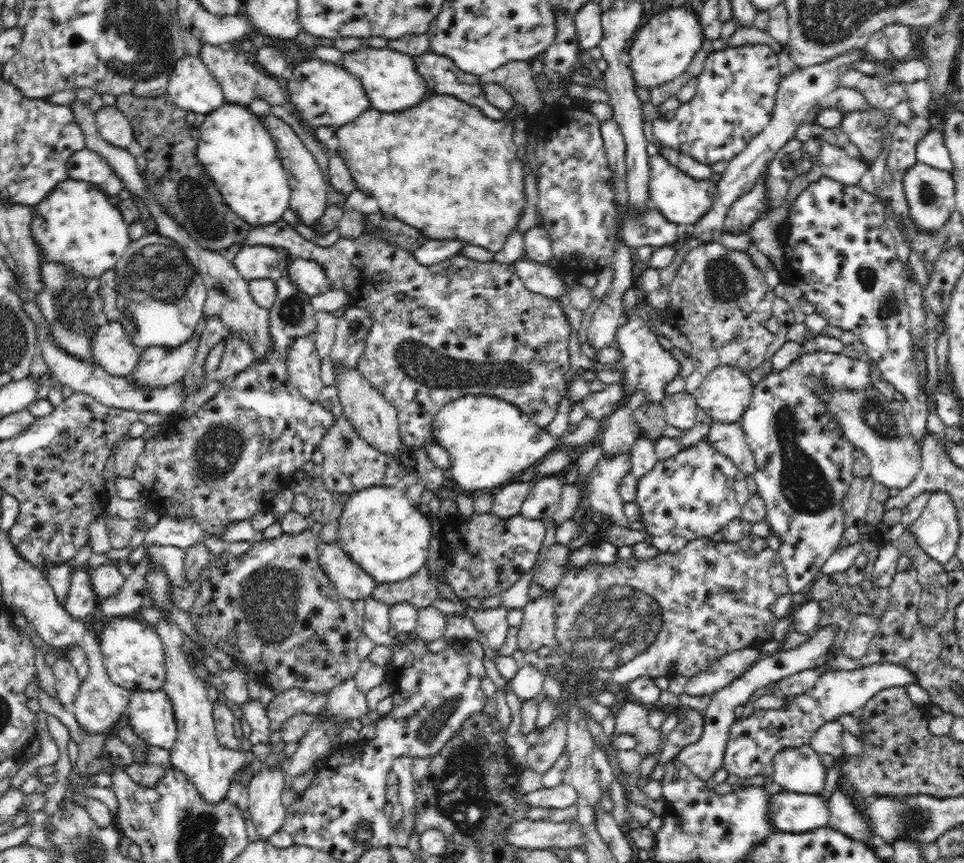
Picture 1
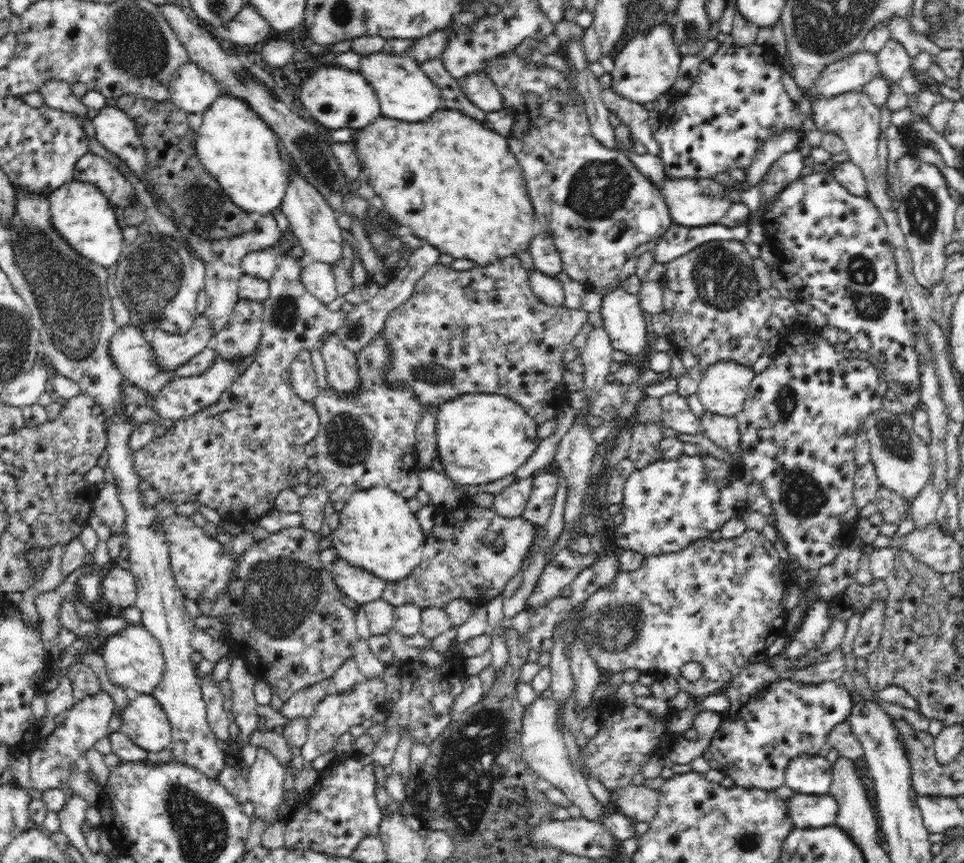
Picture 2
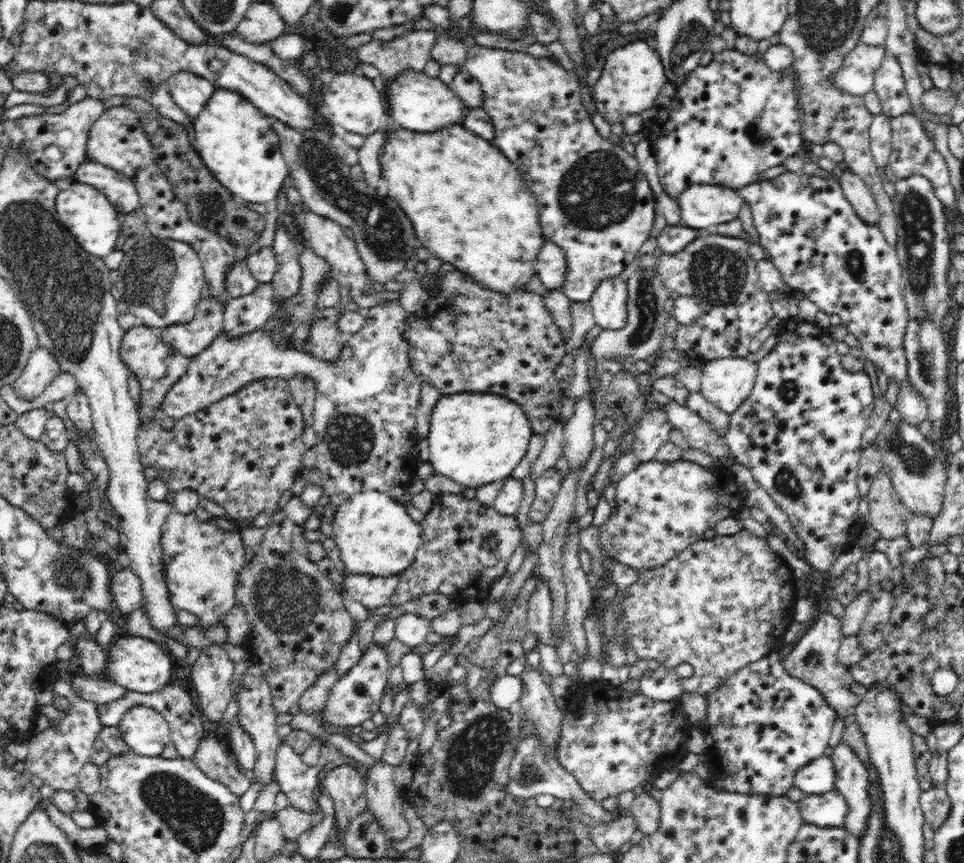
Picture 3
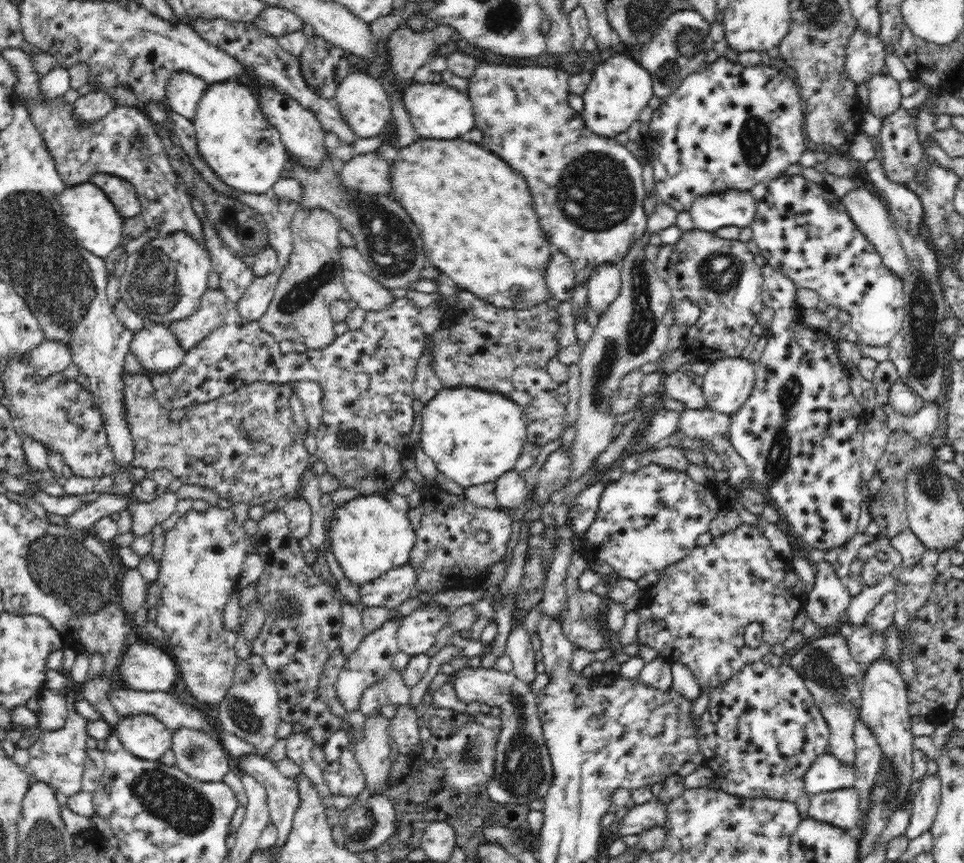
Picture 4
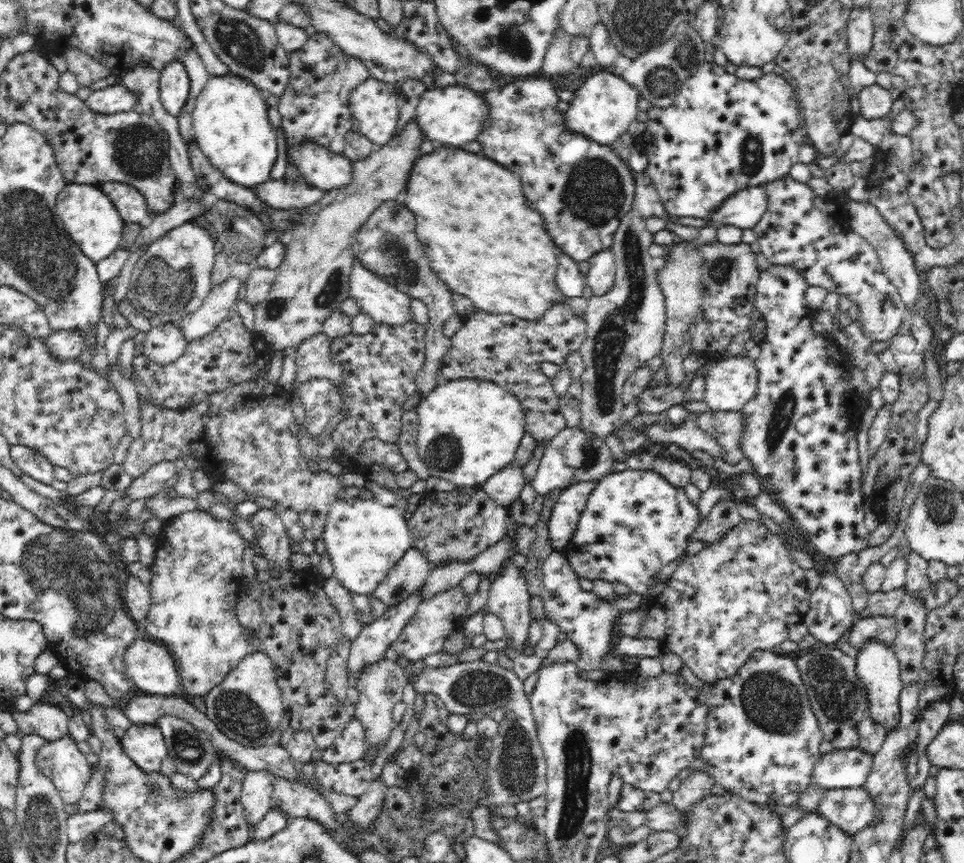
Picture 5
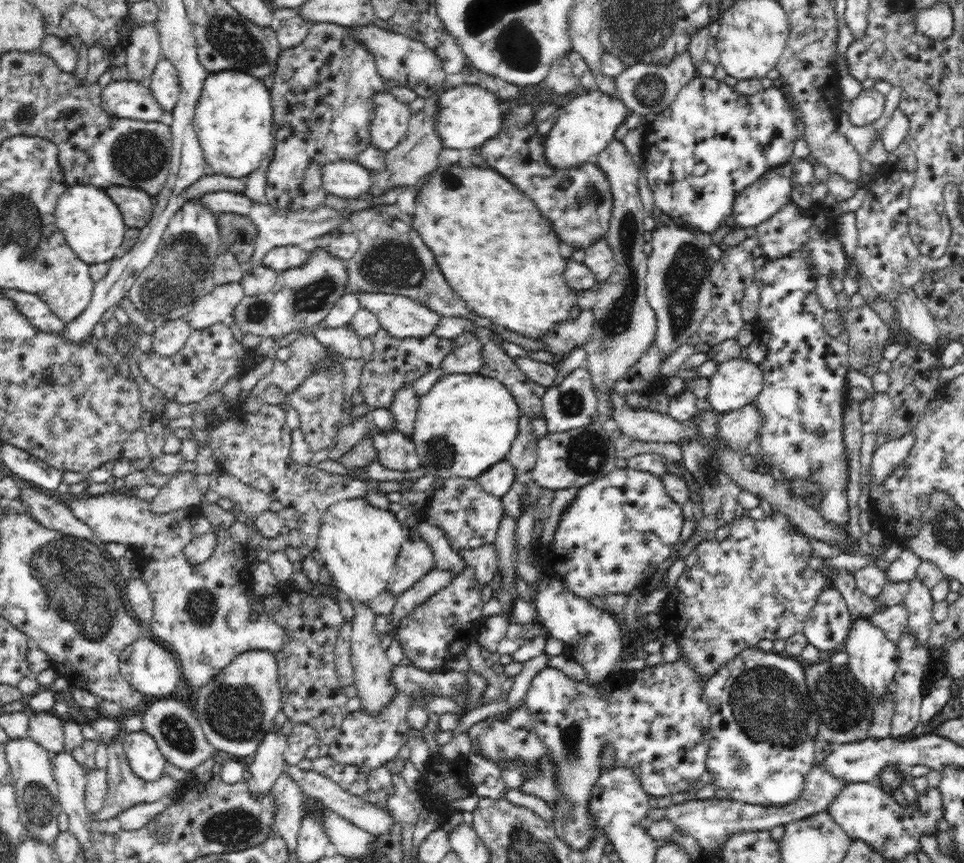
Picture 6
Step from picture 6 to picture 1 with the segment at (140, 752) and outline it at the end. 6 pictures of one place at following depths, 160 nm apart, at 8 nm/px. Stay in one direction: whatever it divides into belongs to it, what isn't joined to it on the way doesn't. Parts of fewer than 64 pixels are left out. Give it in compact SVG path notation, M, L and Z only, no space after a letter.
M162 690L134 691L125 711L137 736L149 746L170 751L177 738L172 701Z

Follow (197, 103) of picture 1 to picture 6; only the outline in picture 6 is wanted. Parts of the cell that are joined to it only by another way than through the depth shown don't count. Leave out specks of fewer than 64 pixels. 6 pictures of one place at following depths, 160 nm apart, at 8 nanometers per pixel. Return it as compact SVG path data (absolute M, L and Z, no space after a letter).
M165 57L160 58L147 83L163 110L173 110L180 96L179 74L175 65Z

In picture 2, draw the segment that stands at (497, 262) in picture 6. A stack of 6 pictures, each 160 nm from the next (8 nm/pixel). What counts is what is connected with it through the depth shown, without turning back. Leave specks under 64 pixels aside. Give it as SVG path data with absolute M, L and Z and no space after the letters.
M446 108L436 111L430 120L418 123L382 117L358 132L354 144L357 144L363 178L382 199L384 212L396 218L400 225L409 226L421 241L454 260L466 259L480 268L529 250L540 229L526 180L509 150L507 138L491 131L481 121Z

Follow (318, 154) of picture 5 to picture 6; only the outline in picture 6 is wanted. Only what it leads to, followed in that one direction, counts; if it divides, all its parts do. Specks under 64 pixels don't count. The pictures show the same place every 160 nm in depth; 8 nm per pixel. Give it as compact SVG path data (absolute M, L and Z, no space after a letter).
M338 161L322 168L324 189L330 195L344 199L370 197L374 181L371 172L356 161Z

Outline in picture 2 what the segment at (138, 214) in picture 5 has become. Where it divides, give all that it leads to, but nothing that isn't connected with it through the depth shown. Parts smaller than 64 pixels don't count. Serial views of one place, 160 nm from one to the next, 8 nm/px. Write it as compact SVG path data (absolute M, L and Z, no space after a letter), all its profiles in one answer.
M88 153L76 164L74 181L96 186L113 207L132 207L139 204L138 193L127 176L103 157Z

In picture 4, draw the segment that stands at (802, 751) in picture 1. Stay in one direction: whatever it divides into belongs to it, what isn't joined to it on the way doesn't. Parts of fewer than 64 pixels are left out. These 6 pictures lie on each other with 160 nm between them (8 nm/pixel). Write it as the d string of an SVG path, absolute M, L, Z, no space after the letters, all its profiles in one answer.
M824 754L816 758L804 775L805 790L819 792L852 788L855 785L855 765L848 766L836 759L832 754Z

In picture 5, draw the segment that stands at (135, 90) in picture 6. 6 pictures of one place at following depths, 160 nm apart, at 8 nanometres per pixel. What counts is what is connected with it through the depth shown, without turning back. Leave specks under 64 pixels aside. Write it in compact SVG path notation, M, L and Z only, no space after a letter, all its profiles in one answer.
M119 81L107 87L95 90L85 100L88 108L104 115L140 110L139 100Z

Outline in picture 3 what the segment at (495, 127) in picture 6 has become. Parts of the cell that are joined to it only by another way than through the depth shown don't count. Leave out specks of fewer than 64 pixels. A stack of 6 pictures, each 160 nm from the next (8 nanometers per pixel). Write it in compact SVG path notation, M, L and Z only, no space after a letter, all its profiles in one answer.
M404 71L390 86L390 110L393 121L399 127L414 132L438 132L450 126L460 126L468 115L469 107L462 99L438 77L428 77L423 72Z

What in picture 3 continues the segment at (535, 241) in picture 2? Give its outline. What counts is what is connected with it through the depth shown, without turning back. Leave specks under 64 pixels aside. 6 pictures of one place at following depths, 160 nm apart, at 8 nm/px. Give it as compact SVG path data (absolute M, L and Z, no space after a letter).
M546 240L536 260L536 276L540 278L547 290L562 291L567 270L564 251L557 244Z

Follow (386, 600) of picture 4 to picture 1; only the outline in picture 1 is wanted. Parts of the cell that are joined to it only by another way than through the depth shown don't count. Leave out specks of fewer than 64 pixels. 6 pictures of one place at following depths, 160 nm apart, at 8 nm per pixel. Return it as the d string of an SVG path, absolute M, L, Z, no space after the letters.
M318 543L321 567L342 597L366 600L379 585L359 564L356 564L337 543Z

